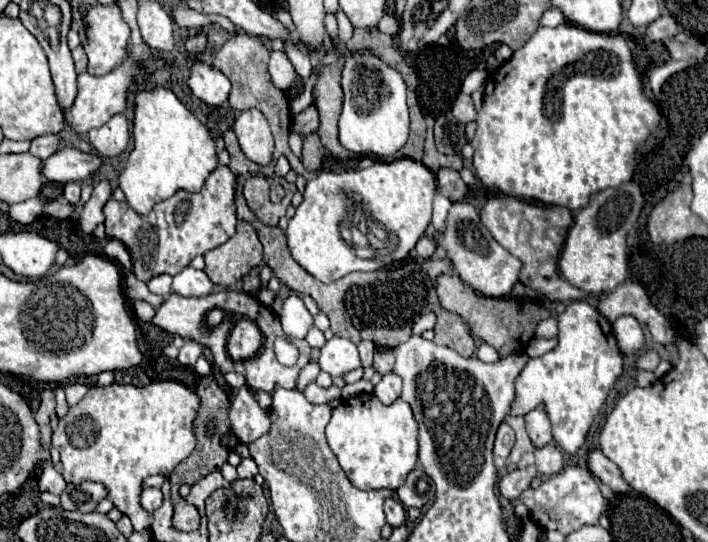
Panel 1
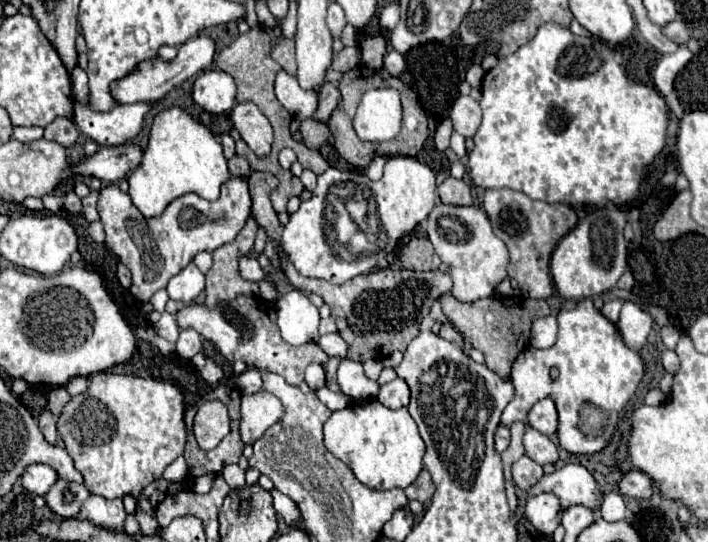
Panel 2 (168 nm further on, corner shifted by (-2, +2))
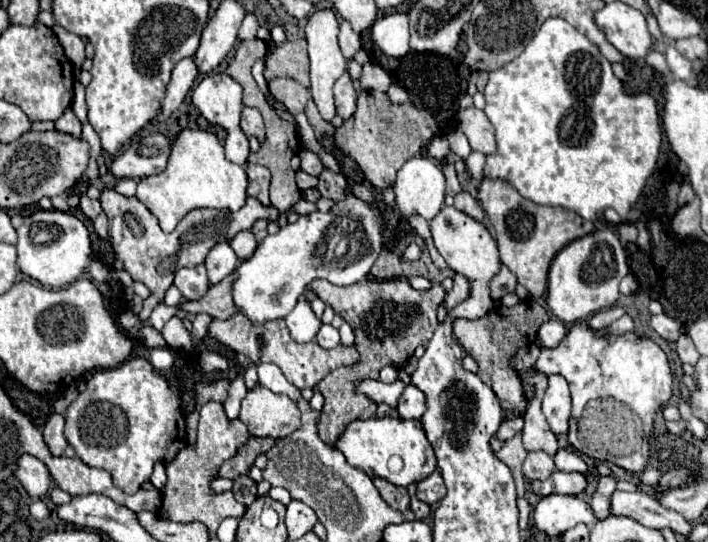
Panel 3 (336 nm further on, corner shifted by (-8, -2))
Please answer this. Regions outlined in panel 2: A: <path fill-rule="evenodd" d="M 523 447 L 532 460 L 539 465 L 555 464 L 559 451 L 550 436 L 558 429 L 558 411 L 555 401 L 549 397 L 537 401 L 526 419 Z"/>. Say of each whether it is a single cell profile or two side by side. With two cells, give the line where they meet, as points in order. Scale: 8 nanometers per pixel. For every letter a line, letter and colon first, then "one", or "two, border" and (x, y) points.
A: two, border (526, 421), (538, 431), (549, 437)

